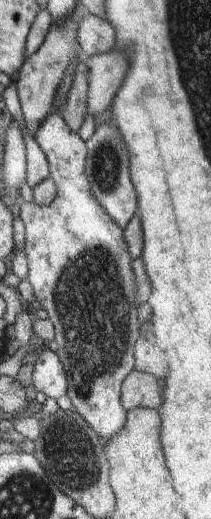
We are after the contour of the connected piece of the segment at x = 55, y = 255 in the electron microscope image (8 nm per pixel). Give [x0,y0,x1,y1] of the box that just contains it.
[18,111,140,439]

